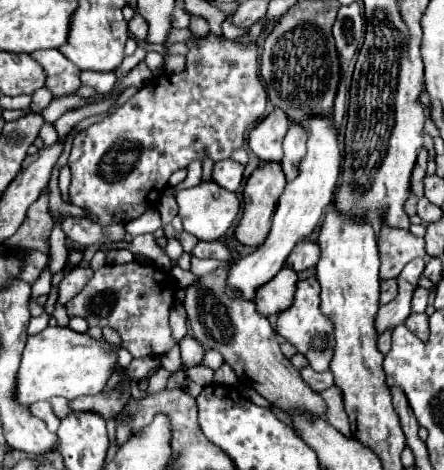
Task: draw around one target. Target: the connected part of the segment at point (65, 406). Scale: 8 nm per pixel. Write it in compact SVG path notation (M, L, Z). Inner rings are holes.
M55 396L55 398L51 398L49 402L51 402L53 412L55 412L55 416L57 416L57 418L67 418L67 416L73 412L73 410L71 410L71 406L69 406L69 400L65 400L65 398Z

